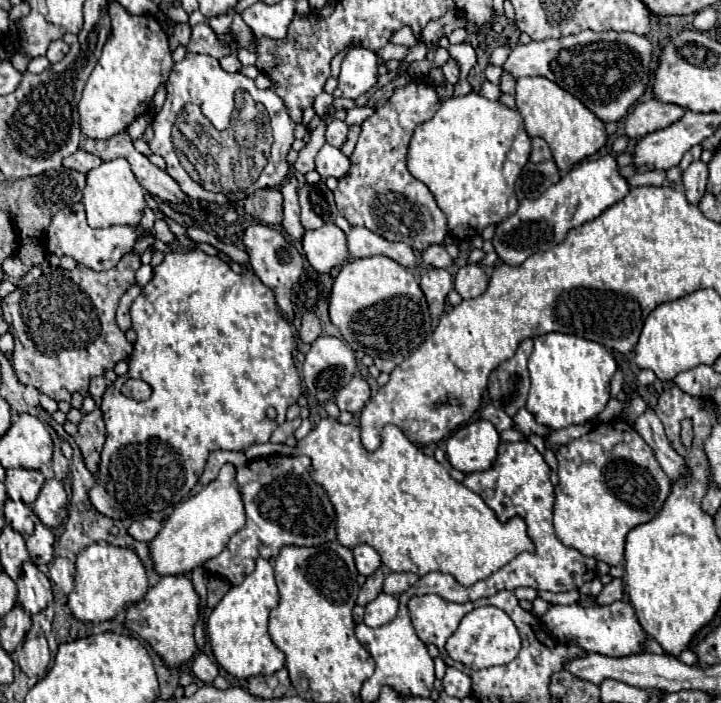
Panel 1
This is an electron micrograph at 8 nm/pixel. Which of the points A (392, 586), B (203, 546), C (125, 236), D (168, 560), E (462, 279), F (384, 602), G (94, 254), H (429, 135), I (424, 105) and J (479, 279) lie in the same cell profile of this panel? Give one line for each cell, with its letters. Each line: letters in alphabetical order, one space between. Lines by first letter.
A
B D
C G
E J
F
H
I

